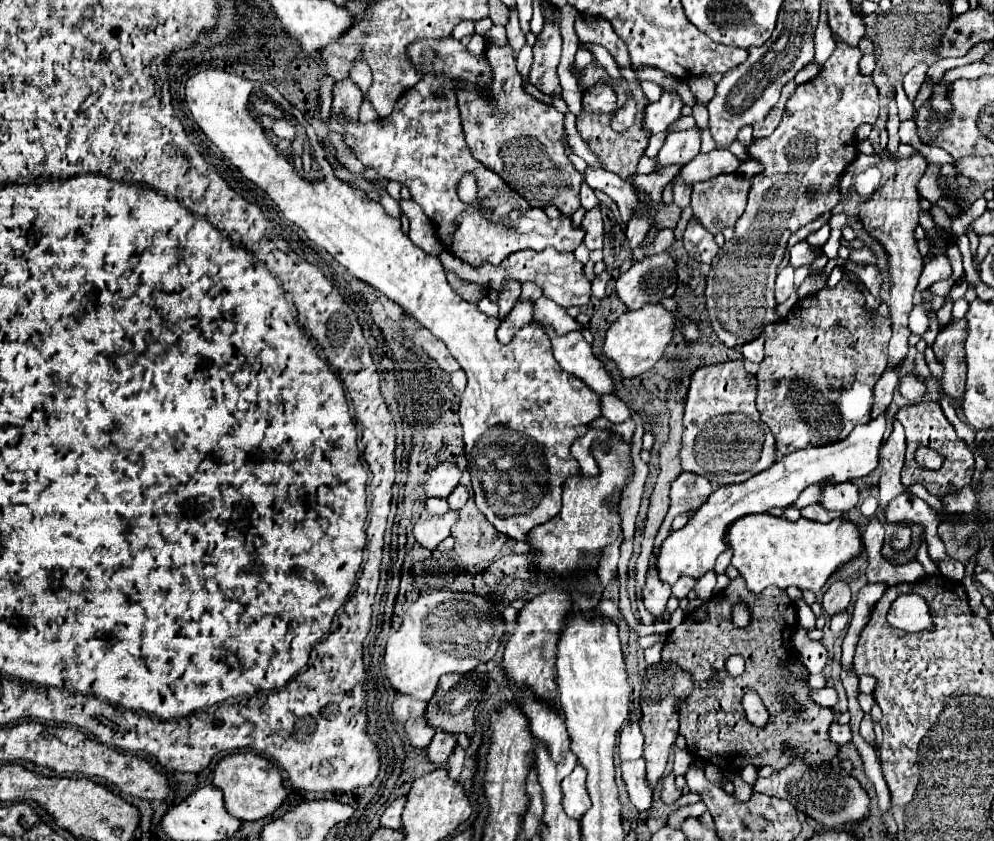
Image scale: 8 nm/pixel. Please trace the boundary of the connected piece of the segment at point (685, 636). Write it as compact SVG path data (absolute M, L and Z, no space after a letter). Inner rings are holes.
M738 575L724 591L714 593L702 603L702 607L690 611L684 621L672 633L668 633L662 659L666 663L674 661L682 665L694 675L694 683L710 683L708 689L694 691L694 695L682 703L680 735L686 739L686 749L694 757L718 767L720 771L742 771L746 765L770 765L780 771L790 763L788 757L780 757L780 745L784 741L794 747L796 753L806 755L810 763L830 761L838 755L840 745L832 743L828 737L834 709L822 707L810 699L806 683L808 671L804 671L802 677L796 677L782 667L792 653L790 637L794 633L794 621L798 621L796 607L784 589L770 585L762 593L754 595L746 589L746 581L742 581ZM740 601L744 601L752 611L752 623L744 629L734 627L730 619L732 607ZM730 655L742 655L746 669L740 677L722 681L722 665ZM748 689L754 689L760 695L766 711L770 713L764 727L752 725L744 715L742 697Z

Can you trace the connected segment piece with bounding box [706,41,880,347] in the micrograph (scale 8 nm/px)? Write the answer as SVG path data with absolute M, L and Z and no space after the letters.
M836 41L836 45L838 47L822 67L822 73L814 81L804 83L796 89L796 93L788 101L786 115L782 117L778 129L766 139L752 141L752 145L748 147L752 159L762 161L766 171L752 179L748 207L734 227L734 239L726 241L724 247L720 247L706 279L706 305L712 319L712 329L726 347L742 347L744 343L750 343L752 339L762 335L766 325L780 321L776 313L774 279L784 259L788 239L798 227L814 221L824 211L832 211L838 205L840 191L834 189L834 185L844 173L844 167L848 169L850 163L856 159L858 141L854 137L854 129L860 123L872 125L878 117L878 89L872 83L872 77L864 77L858 73L858 61L862 57L860 49L852 49L842 41Z

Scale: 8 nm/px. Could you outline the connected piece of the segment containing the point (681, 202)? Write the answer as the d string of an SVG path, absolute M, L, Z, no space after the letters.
M681 183L677 184L673 188L673 199L674 202L681 208L685 208L690 205L691 194L693 191L692 184Z

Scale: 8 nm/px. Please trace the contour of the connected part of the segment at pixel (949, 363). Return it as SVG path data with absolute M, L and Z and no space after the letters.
M952 321L944 327L936 343L932 345L936 353L936 361L942 363L942 389L948 397L962 401L964 385L966 385L966 321Z

